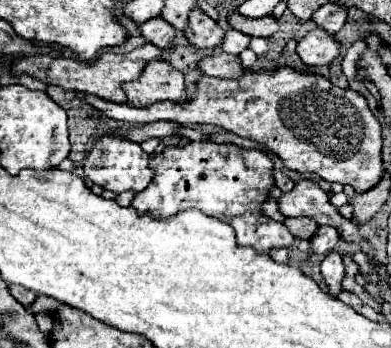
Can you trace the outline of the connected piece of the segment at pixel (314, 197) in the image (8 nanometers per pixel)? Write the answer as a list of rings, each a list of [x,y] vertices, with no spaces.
[[[303,179],[293,187],[291,193],[285,193],[281,199],[277,199],[277,203],[279,211],[285,217],[311,217],[319,225],[333,225],[339,229],[343,239],[357,241],[361,243],[363,253],[371,253],[371,247],[361,239],[357,225],[337,213],[337,209],[329,203],[329,197],[319,187],[319,183]]]

